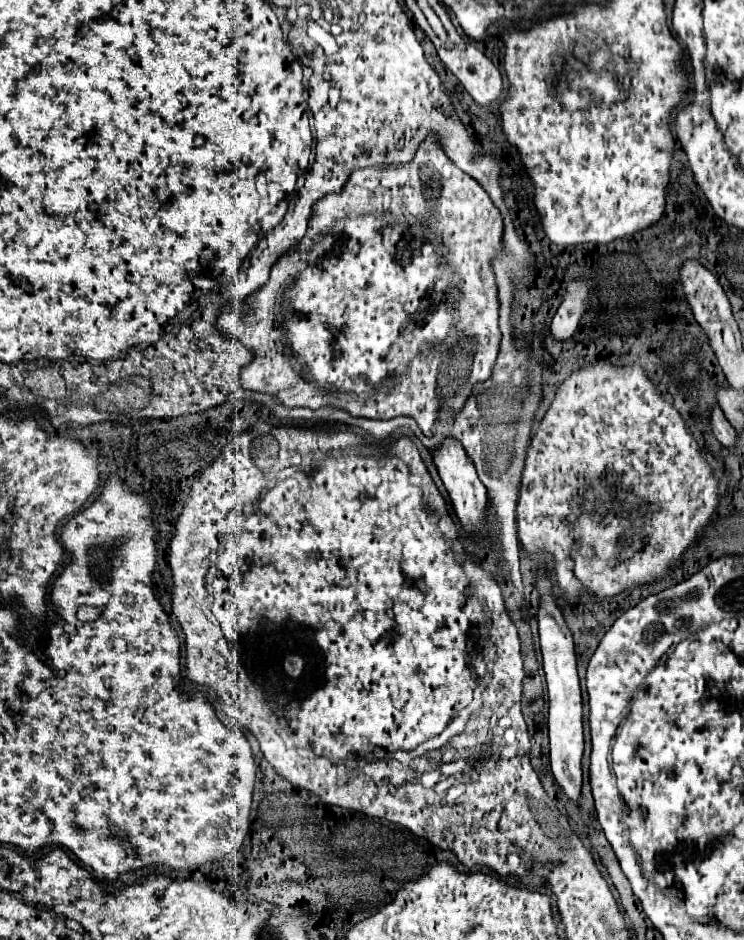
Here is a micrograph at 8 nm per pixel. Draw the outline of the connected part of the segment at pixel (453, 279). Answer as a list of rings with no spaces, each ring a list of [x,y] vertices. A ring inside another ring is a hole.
[[[426,138],[420,144],[416,158],[408,166],[388,166],[388,168],[374,166],[374,168],[354,170],[342,194],[332,194],[328,198],[322,198],[314,206],[314,216],[308,224],[306,236],[300,241],[300,246],[289,250],[286,256],[282,256],[272,266],[270,282],[246,300],[246,312],[242,320],[234,314],[230,306],[224,306],[222,314],[218,316],[218,328],[222,330],[222,334],[242,340],[256,354],[252,364],[242,368],[236,375],[240,386],[245,390],[276,394],[284,406],[306,406],[312,410],[320,406],[336,406],[348,410],[352,416],[364,416],[374,420],[410,416],[418,422],[424,434],[430,434],[434,422],[448,422],[450,418],[454,418],[454,414],[462,410],[464,400],[468,398],[472,386],[476,382],[484,382],[492,374],[492,366],[496,362],[502,334],[498,330],[498,294],[496,294],[496,280],[490,260],[498,256],[500,248],[502,248],[502,216],[498,208],[492,204],[484,188],[472,176],[464,174],[460,168],[454,166],[454,162],[444,154],[444,150],[440,150],[436,138]],[[282,298],[284,298],[282,310],[274,310],[274,300],[282,300]],[[458,322],[460,322],[460,330],[456,330],[456,336],[450,336],[450,332]]]

